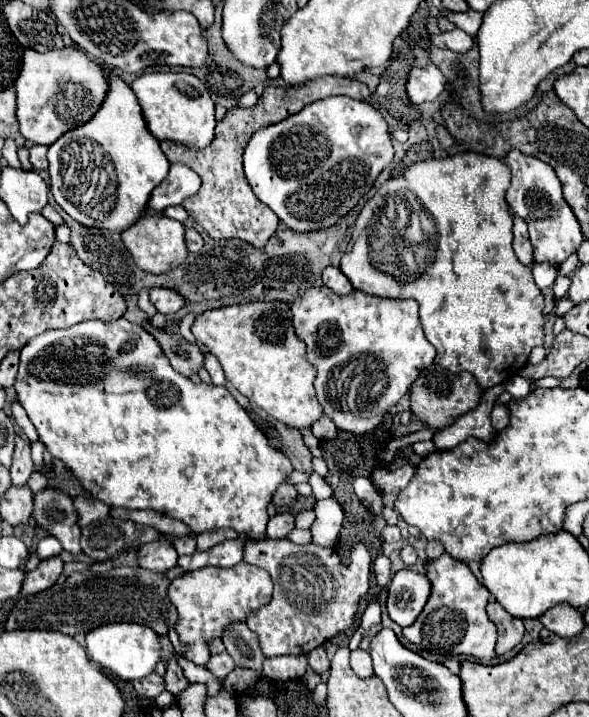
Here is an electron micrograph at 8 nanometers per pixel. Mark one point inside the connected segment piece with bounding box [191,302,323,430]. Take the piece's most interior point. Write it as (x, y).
(260, 353)

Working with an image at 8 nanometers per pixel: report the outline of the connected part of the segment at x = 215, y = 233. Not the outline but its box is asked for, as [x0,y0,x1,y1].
[161,76,369,248]

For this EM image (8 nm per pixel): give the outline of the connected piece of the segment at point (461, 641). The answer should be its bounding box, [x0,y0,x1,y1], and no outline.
[403,552,497,660]

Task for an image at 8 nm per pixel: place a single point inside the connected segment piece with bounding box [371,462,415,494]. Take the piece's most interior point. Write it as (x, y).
(387, 481)

